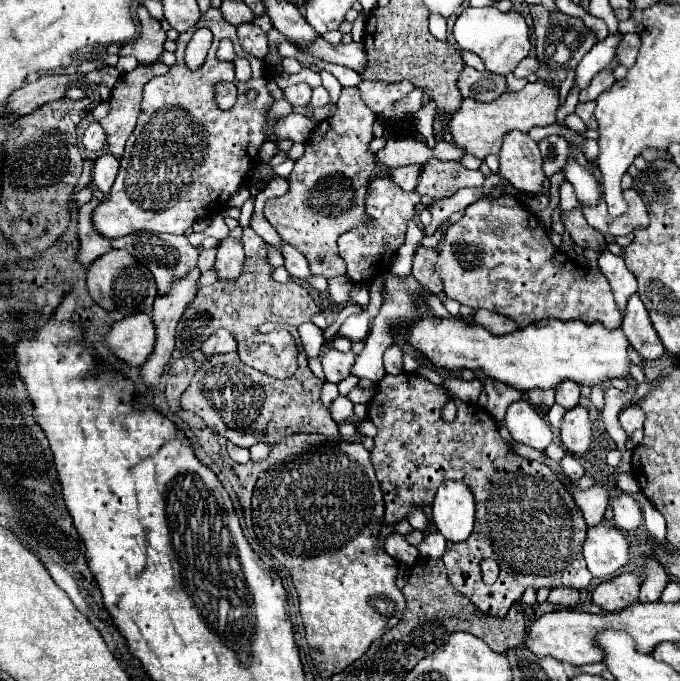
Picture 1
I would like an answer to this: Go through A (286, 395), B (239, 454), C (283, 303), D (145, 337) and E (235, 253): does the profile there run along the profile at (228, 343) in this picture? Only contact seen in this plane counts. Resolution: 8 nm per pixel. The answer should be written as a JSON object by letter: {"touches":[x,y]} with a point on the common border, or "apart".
{"A":{"touches":[222,353]},"B":"apart","C":{"touches":[217,331]},"D":"apart","E":"apart"}

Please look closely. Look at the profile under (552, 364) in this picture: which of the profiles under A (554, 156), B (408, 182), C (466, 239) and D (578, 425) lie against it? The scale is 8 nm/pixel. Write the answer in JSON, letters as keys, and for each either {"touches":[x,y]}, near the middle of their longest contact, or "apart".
{"A":"apart","B":"apart","C":{"touches":[572,319]},"D":"apart"}

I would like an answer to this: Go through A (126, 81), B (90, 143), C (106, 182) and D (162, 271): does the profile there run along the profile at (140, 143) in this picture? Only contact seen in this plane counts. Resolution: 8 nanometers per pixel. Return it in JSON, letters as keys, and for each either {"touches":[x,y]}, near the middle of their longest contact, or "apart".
{"A":{"touches":[139,108]},"B":"apart","C":{"touches":[115,178]},"D":{"touches":[148,231]}}

